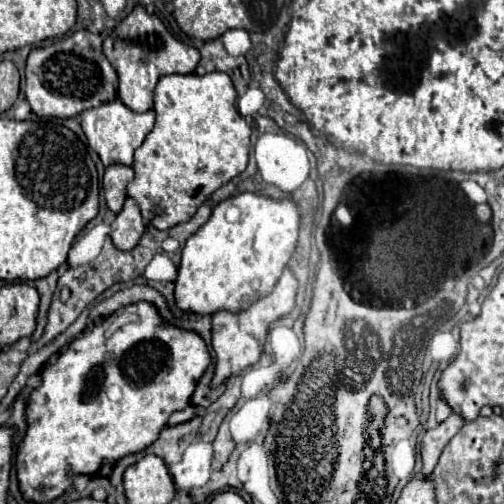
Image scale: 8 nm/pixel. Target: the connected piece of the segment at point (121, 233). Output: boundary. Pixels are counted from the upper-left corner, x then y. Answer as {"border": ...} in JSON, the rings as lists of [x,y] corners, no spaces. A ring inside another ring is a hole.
{"border":[[[127,197],[125,207],[117,213],[115,221],[111,223],[111,239],[119,249],[129,251],[139,243],[145,227],[147,225],[143,223],[137,203],[131,197]]]}

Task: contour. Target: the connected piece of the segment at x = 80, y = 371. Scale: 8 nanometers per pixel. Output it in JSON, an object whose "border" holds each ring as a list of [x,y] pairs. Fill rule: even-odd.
{"border":[[[139,301],[117,309],[103,323],[83,331],[61,353],[59,361],[43,369],[43,383],[27,401],[27,433],[19,443],[15,469],[25,499],[35,499],[37,491],[49,489],[49,501],[63,495],[71,485],[71,475],[97,473],[103,461],[117,461],[125,455],[145,451],[167,425],[171,413],[189,405],[197,381],[211,365],[211,355],[199,333],[167,325],[157,307]]]}

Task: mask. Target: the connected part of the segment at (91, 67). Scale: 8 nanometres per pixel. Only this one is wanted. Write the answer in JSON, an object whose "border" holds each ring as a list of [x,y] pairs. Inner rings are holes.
{"border":[[[81,29],[47,47],[31,49],[25,69],[25,95],[29,93],[29,105],[37,117],[69,119],[85,109],[115,99],[117,73],[101,53],[101,41],[99,33]],[[75,51],[79,53],[75,55]]]}

